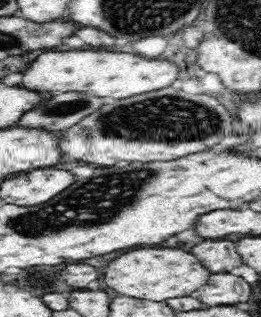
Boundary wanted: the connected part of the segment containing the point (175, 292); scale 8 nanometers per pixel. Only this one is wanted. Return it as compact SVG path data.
M150 247L134 249L130 253L120 255L106 267L104 277L110 289L128 297L150 301L184 297L210 281L208 269L204 269L202 263L192 253L180 249L150 249Z

